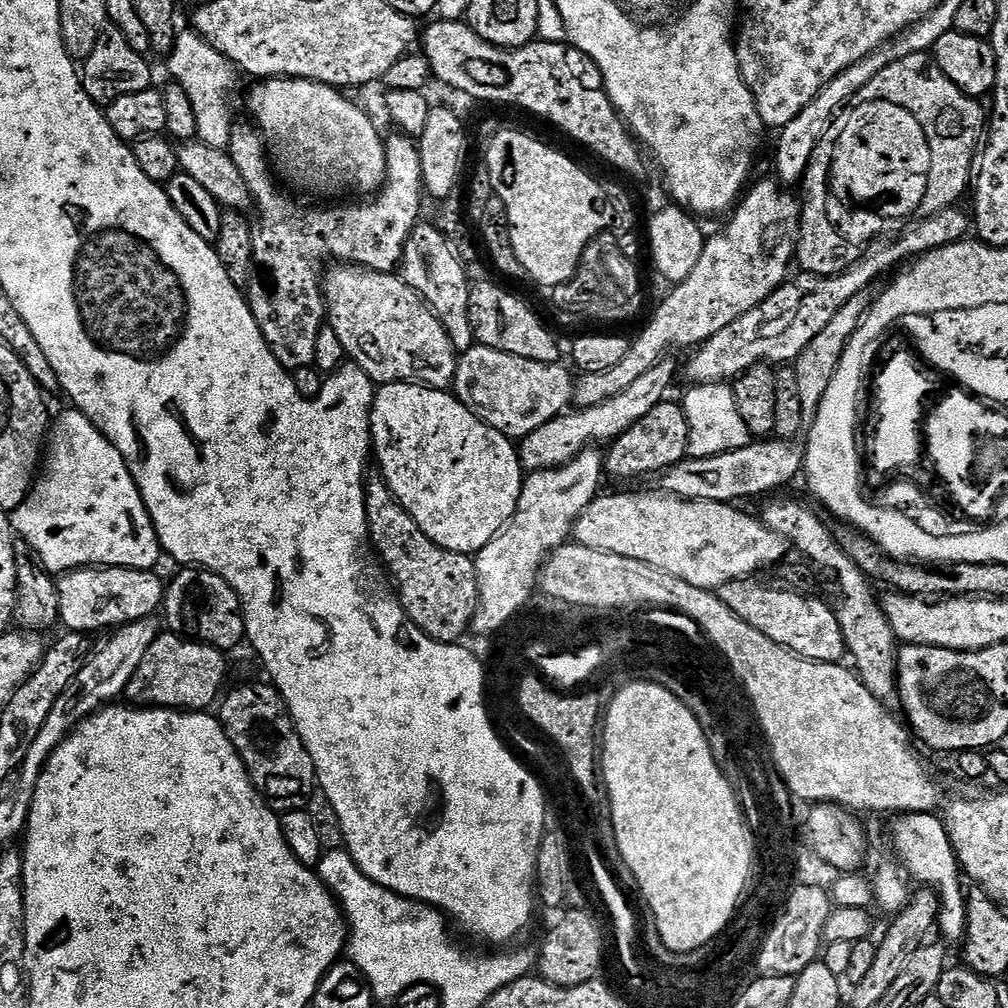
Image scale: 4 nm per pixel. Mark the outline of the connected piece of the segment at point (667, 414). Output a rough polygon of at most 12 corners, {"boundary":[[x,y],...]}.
{"boundary":[[681,405],[654,406],[606,452],[606,472],[663,474],[688,456]]}

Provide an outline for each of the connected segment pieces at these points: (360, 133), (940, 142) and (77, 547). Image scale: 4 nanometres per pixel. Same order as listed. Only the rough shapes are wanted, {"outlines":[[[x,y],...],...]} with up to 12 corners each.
{"outlines":[[[341,89],[248,96],[273,173],[312,196],[376,194],[388,150]],[[925,52],[865,93],[910,110],[930,143],[919,215],[957,205],[974,180],[981,103]],[[53,419],[15,535],[52,574],[155,569],[122,454]]]}

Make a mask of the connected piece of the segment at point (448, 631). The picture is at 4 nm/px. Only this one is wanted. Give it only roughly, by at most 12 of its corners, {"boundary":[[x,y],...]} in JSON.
{"boundary":[[384,477],[364,486],[370,544],[404,613],[442,644],[480,608],[475,559],[435,544]]}

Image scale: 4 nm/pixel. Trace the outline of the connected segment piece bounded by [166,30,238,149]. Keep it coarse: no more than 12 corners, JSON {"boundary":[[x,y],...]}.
{"boundary":[[195,30],[177,31],[171,78],[197,137],[227,149],[236,65]]}

